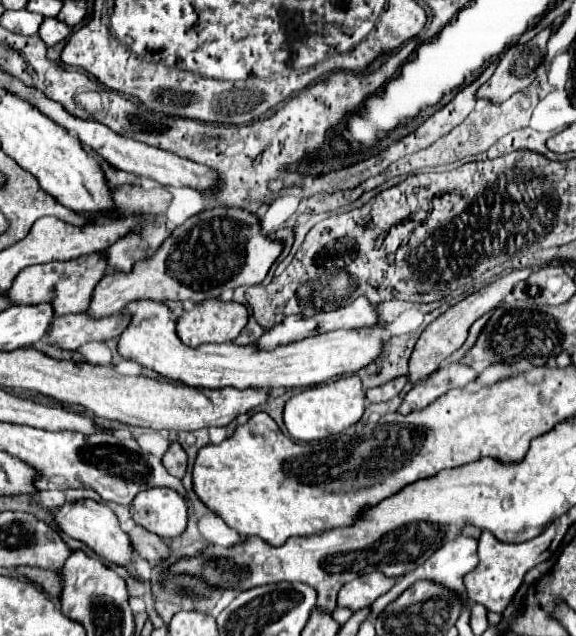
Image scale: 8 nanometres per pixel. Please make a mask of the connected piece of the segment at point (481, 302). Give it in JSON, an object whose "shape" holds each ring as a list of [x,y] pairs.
{"shape":[[[535,268],[513,270],[513,272],[497,278],[495,282],[489,282],[487,286],[479,288],[477,292],[469,294],[465,300],[457,302],[457,304],[451,306],[445,314],[441,314],[439,318],[435,318],[435,320],[423,330],[419,342],[415,344],[415,350],[413,350],[411,360],[409,360],[409,382],[411,382],[411,384],[417,384],[421,378],[429,376],[435,368],[439,368],[455,350],[459,350],[459,348],[463,346],[463,342],[467,340],[467,332],[469,332],[471,324],[473,324],[479,316],[495,310],[495,308],[505,300],[505,296],[515,288],[515,284],[527,280],[527,278],[533,274],[533,270],[535,270]]]}

